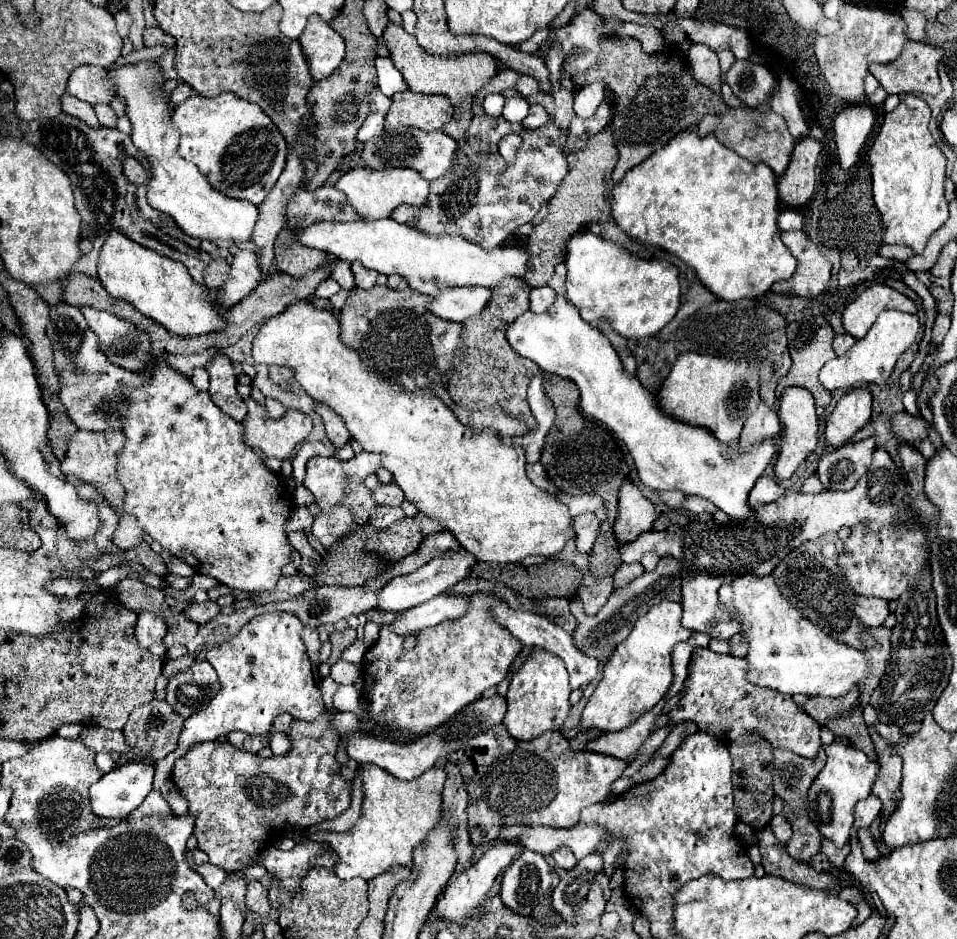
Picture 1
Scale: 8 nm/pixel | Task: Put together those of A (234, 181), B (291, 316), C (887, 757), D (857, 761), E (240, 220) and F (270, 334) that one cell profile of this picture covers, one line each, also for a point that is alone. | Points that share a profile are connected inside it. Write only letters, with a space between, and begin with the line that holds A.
A
B F
C
D
E

